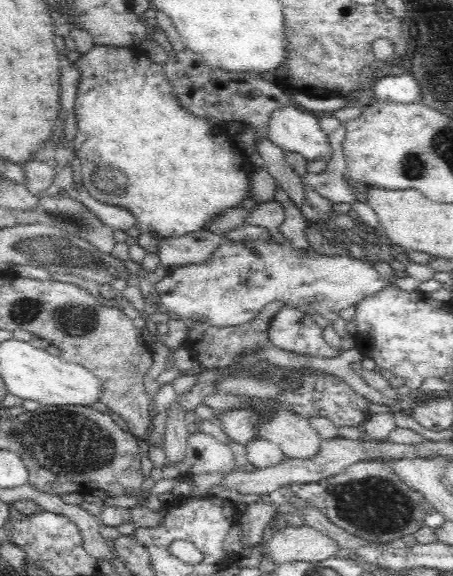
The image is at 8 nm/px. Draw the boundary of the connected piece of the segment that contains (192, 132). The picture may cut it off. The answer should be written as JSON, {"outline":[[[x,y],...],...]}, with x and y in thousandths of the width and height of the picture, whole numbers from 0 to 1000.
{"outline":[[[208,76],[196,90],[181,94],[172,106],[157,109],[174,123],[174,146],[170,146],[168,175],[163,177],[166,186],[161,193],[166,196],[166,210],[170,210],[170,229],[159,252],[163,262],[179,276],[179,318],[201,335],[201,340],[208,340],[219,351],[267,358],[294,370],[294,375],[300,378],[300,394],[311,399],[302,418],[320,431],[322,438],[349,438],[351,434],[347,413],[333,411],[333,403],[353,406],[349,413],[355,413],[355,410],[404,410],[413,403],[430,403],[430,399],[450,396],[459,389],[457,382],[475,378],[488,365],[519,361],[532,347],[552,344],[547,309],[552,286],[547,274],[528,267],[510,253],[506,240],[494,233],[492,217],[466,219],[457,207],[439,205],[404,189],[397,177],[382,165],[377,144],[373,144],[373,139],[364,134],[364,127],[360,127],[360,113],[347,111],[325,101],[320,94],[307,94],[302,89],[294,89],[276,80],[232,80],[227,76]]]}

